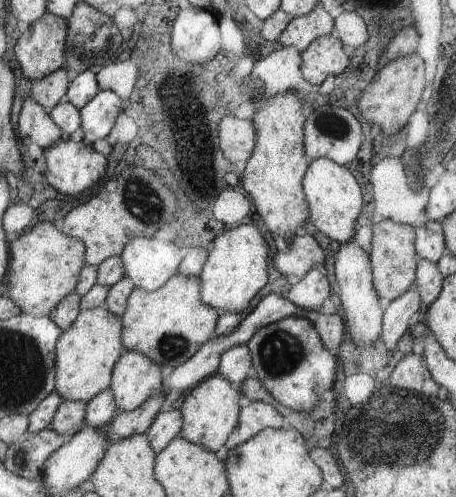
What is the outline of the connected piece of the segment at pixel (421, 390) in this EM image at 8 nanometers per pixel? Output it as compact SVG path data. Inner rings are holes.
M405 356L401 358L395 368L391 370L391 376L387 380L387 388L395 390L407 390L415 392L419 396L429 396L429 398L439 398L439 386L431 380L425 362L419 356Z

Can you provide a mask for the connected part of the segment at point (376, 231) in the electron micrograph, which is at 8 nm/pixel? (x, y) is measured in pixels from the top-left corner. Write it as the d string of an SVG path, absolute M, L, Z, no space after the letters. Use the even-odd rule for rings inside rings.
M381 220L373 226L373 240L367 258L371 258L375 292L379 294L379 298L389 300L389 304L415 286L417 266L419 266L419 258L415 252L415 234L417 232L411 226L395 224L391 220Z

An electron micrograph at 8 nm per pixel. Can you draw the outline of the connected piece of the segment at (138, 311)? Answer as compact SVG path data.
M191 248L185 252L183 266L179 266L179 276L171 278L157 292L133 290L127 300L127 312L123 314L123 346L129 352L139 352L161 366L163 376L171 376L175 368L191 362L207 342L215 338L219 326L219 314L201 302L201 274L211 252L203 248Z

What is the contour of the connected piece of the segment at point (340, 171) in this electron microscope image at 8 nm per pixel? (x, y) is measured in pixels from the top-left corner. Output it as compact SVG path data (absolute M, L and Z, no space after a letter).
M317 158L311 162L311 170L303 174L303 194L309 210L307 220L315 226L315 230L325 234L325 238L337 242L339 246L351 242L353 224L361 208L361 190L351 172L339 164L333 164L327 158Z

